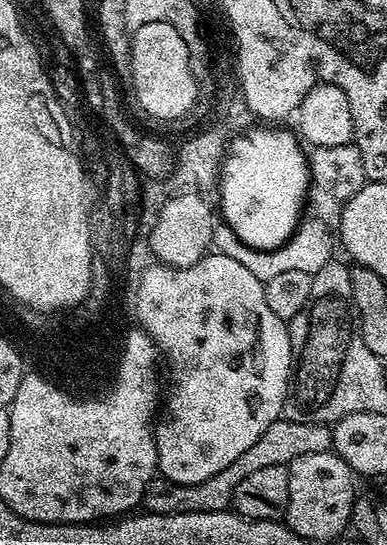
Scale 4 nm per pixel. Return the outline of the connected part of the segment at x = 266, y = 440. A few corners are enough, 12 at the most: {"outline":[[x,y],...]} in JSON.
{"outline":[[279,417],[208,481],[150,484],[151,515],[216,513],[267,465],[329,451],[324,423]]}

